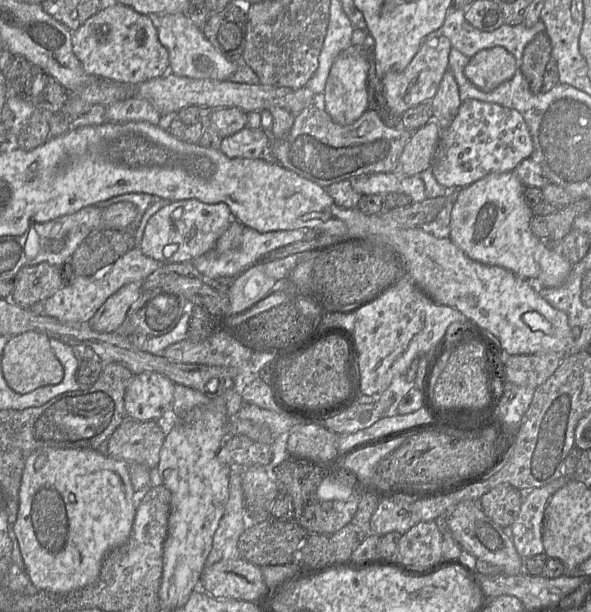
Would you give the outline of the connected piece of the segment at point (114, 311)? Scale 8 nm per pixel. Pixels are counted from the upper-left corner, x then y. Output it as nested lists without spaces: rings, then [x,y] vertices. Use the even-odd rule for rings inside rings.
[[[131,282],[111,295],[88,322],[97,332],[116,332],[123,324],[130,307],[137,301],[143,282]]]

